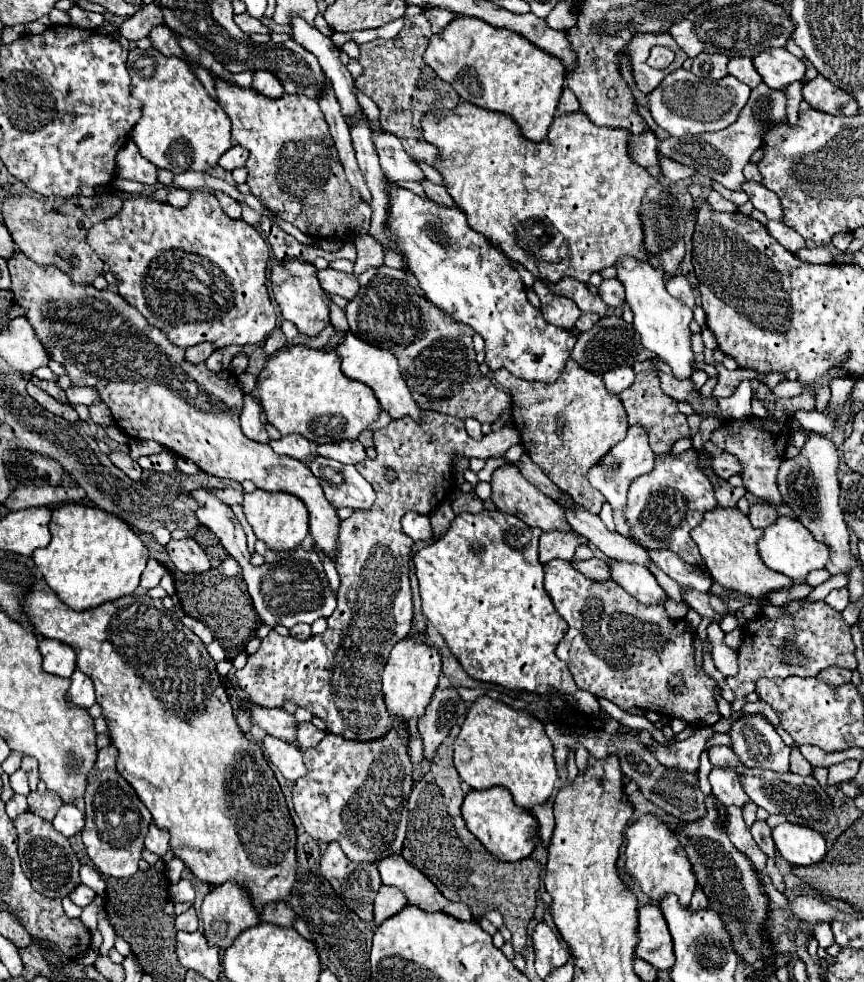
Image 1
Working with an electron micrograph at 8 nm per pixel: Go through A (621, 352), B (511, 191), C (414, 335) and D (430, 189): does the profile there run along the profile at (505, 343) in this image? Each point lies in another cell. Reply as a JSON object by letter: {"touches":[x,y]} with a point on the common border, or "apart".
{"A":{"touches":[572,348]},"B":{"touches":[482,234]},"C":{"touches":[450,315]},"D":{"touches":[439,203]}}

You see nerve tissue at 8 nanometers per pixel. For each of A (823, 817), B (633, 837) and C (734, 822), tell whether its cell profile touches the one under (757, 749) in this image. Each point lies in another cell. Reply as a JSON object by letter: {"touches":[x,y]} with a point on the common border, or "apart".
{"A":{"touches":[755,768]},"B":"apart","C":"apart"}

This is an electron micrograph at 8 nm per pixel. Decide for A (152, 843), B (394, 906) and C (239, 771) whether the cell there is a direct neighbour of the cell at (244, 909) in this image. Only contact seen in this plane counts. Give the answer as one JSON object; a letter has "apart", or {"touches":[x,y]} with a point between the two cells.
{"A":"apart","B":"apart","C":{"touches":[244,887]}}

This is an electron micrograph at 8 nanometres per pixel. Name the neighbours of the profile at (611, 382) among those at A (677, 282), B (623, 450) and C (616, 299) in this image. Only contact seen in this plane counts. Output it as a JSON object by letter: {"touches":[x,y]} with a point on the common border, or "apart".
{"A":"apart","B":"apart","C":"apart"}

